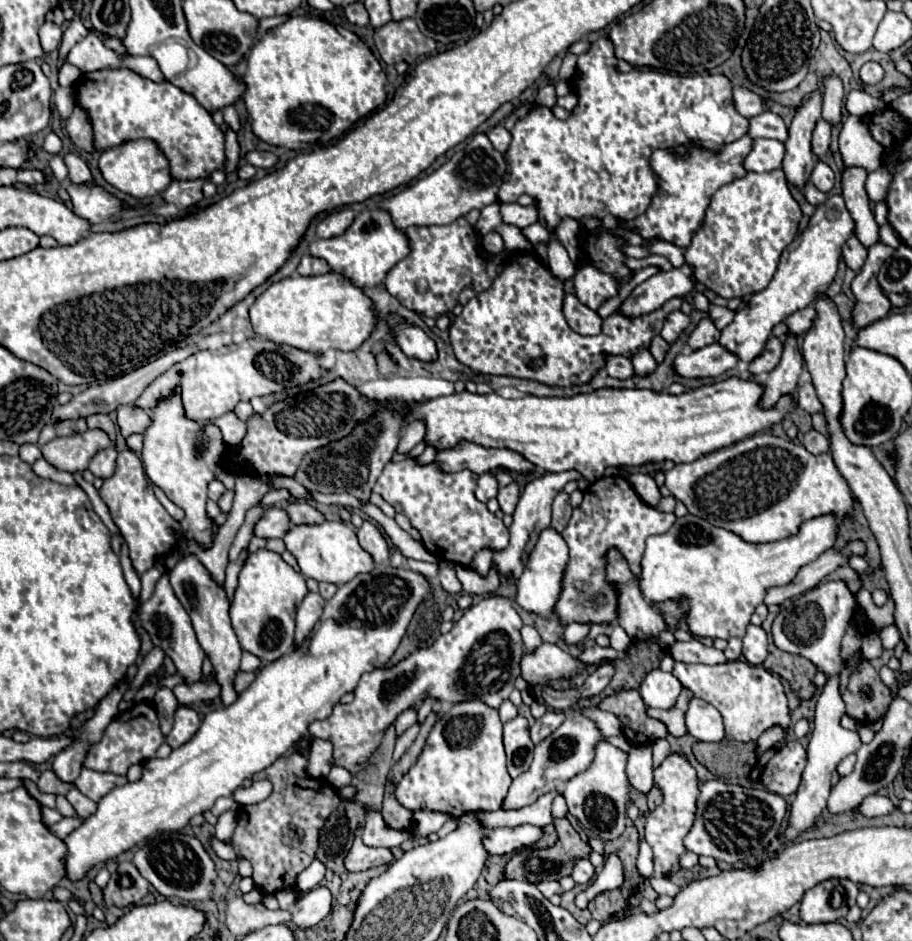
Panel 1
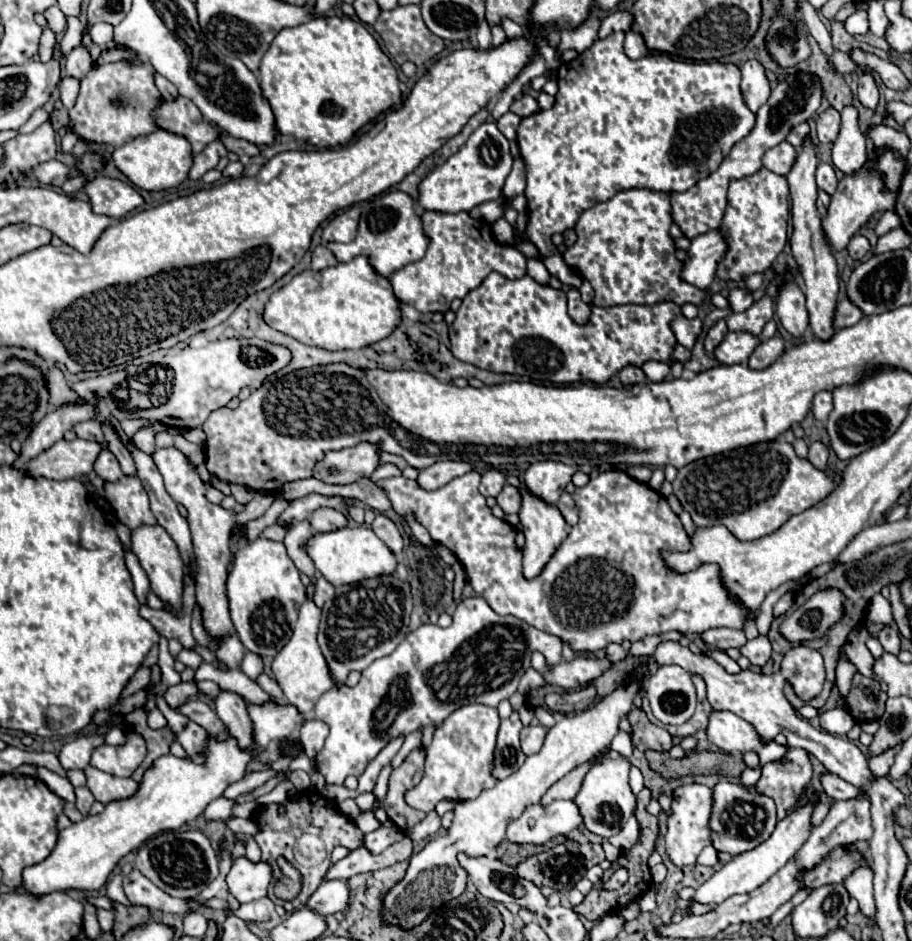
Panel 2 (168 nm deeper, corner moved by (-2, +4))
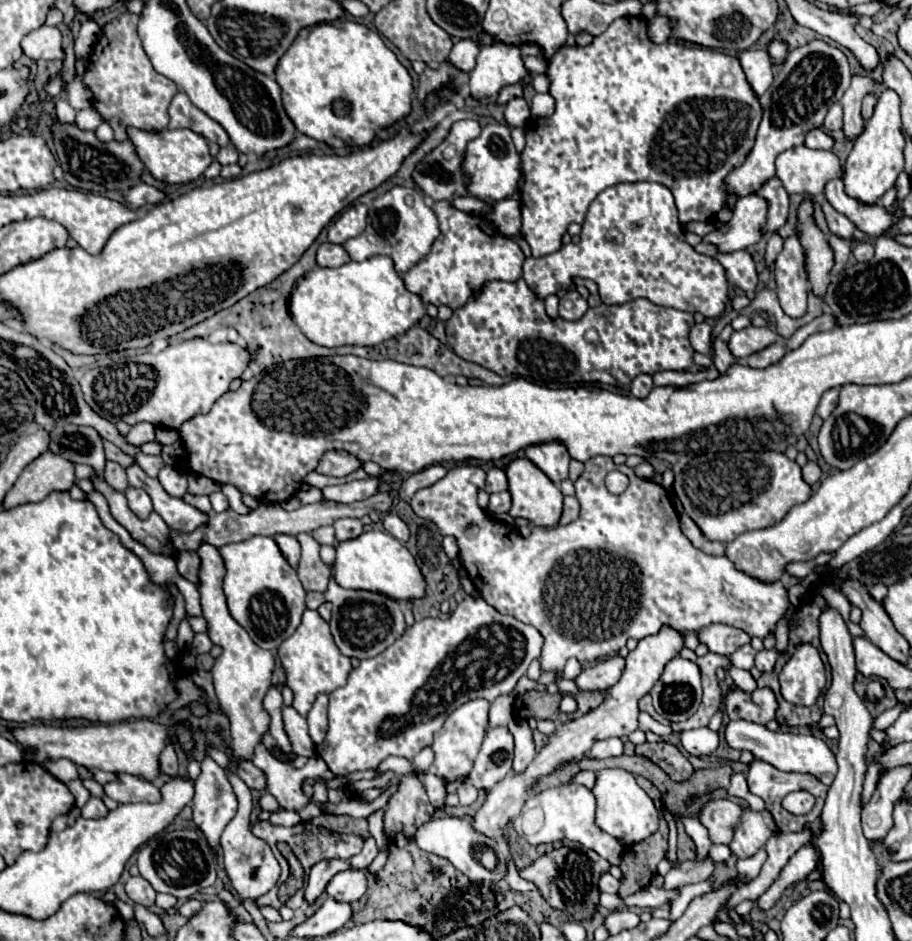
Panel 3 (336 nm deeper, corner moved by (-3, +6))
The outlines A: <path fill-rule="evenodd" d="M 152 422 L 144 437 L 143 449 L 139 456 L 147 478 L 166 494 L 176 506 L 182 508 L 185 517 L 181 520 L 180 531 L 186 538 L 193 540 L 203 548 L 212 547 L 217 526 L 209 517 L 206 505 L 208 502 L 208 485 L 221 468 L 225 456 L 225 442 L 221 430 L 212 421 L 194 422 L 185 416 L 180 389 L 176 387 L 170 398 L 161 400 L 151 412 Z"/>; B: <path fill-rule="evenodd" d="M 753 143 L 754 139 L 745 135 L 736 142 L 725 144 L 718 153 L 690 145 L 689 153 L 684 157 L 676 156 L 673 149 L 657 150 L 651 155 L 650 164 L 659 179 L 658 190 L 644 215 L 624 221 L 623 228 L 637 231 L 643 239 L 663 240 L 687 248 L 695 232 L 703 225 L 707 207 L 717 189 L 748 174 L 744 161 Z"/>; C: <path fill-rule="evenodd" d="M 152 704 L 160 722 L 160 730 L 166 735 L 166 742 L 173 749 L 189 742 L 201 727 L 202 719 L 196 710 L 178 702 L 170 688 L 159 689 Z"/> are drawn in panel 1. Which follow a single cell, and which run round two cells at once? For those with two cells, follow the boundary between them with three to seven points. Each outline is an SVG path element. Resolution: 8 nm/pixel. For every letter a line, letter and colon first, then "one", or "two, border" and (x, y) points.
A: one
B: one
C: two, border (181, 704), (174, 713), (170, 732), (166, 735)

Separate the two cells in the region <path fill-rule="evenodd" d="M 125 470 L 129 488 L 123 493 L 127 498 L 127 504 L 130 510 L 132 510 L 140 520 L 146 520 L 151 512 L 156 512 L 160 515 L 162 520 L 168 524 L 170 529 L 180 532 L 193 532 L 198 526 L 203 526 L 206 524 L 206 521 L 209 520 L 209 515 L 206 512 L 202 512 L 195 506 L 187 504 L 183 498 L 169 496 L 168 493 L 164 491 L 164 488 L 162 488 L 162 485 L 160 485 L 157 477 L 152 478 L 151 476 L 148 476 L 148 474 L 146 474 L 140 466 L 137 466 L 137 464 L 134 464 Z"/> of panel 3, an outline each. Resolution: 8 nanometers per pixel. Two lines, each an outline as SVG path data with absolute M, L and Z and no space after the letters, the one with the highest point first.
M137 464L125 470L129 487L141 488L146 491L148 497L152 499L153 512L159 514L170 529L193 532L198 526L203 526L209 520L206 512L187 504L183 498L169 496L157 477L148 476Z
M129 487L123 492L127 498L127 504L140 520L146 520L153 512L152 499L145 490Z

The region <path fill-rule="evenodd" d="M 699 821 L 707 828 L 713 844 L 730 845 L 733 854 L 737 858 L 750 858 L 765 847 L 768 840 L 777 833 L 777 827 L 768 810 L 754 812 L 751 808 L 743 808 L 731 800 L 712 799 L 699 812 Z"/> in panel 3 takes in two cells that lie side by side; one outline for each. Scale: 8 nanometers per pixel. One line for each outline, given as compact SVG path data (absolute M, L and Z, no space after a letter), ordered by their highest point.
M712 799L699 812L699 821L707 828L713 844L727 844L745 808L731 800Z
M746 807L735 826L733 839L729 845L737 858L750 858L765 847L774 833L777 833L777 827L768 810L754 812L751 808Z

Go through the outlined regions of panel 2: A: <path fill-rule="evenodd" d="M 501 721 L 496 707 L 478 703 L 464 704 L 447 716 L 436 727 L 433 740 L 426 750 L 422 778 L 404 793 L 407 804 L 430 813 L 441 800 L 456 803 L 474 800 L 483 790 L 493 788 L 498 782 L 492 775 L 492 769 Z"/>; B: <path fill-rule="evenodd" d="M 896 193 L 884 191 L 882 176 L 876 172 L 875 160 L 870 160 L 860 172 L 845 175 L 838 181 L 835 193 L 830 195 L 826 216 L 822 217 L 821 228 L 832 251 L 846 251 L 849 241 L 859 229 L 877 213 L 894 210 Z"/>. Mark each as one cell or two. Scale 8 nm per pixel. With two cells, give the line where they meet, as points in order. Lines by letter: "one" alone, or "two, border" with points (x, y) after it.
A: one
B: one

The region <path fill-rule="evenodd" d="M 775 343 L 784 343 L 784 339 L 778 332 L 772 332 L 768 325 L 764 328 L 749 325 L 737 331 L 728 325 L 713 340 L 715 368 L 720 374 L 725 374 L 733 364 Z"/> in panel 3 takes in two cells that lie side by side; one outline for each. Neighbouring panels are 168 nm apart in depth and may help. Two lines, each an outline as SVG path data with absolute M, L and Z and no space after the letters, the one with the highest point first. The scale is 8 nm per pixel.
M728 325L721 331L721 334L713 340L713 362L720 374L725 374L725 371L727 371L729 367L739 362L732 354L732 351L729 350L729 339L734 331L732 325Z
M749 325L731 334L729 350L736 359L743 361L754 352L764 350L765 347L775 343L784 343L784 339L778 332L772 332L768 325L764 325L764 328Z

